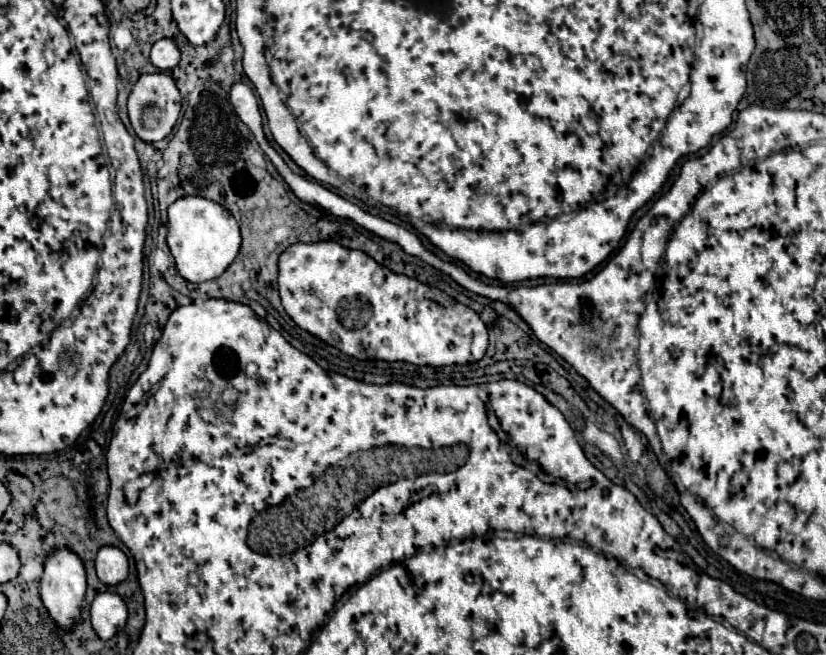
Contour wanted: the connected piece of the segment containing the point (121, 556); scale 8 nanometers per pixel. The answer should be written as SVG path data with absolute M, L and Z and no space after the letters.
M102 547L96 555L96 573L102 583L118 585L128 577L128 557L118 547Z

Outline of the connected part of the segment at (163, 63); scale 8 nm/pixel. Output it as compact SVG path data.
M160 39L154 43L150 59L152 59L154 67L158 67L160 71L168 71L168 69L178 65L180 51L172 39Z

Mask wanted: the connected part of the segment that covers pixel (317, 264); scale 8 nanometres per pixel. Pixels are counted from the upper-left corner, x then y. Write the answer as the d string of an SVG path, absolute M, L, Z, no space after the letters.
M316 241L316 243L294 243L290 245L282 255L280 255L280 261L278 261L278 267L280 267L280 275L278 275L278 285L280 285L280 297L282 297L282 305L286 309L286 313L294 319L294 323L316 335L318 339L326 341L328 345L334 345L338 347L340 351L344 351L346 355L352 355L356 359L362 359L366 357L368 353L372 353L372 357L378 357L378 359L384 359L384 361L408 361L408 363L414 363L414 365L434 365L434 367L442 367L442 365L464 365L464 363L474 363L474 361L480 361L486 353L486 347L488 347L488 331L486 331L486 325L482 323L482 319L478 317L478 313L474 313L470 307L454 301L452 297L448 297L444 291L436 289L436 287L430 287L430 285L424 285L420 283L418 279L412 279L412 277L406 277L406 275L398 275L398 273L392 273L390 269L378 265L370 255L362 253L362 251L356 251L356 249L346 249L342 245L338 245L336 241Z

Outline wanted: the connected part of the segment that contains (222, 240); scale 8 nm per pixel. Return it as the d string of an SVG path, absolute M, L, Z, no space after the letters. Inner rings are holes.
M180 197L168 207L168 245L178 273L190 283L220 277L240 251L240 229L232 213L204 197Z

